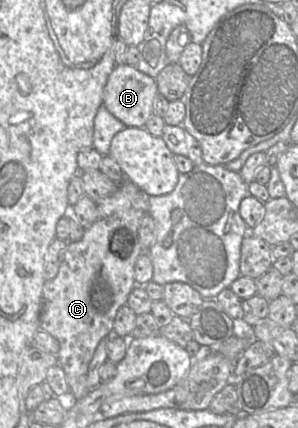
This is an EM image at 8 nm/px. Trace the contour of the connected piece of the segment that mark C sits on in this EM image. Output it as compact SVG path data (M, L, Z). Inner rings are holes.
M124 178L119 182L117 190L111 196L97 203L97 218L88 229L85 229L82 239L78 242L67 242L57 276L44 284L40 328L59 342L58 365L61 365L65 372L70 387L70 401L82 399L89 393L87 387L89 363L99 343L104 338L114 335L113 325L116 313L121 306L127 303L130 292L136 286L134 267L137 258L143 253L138 240L138 228L142 219L150 215L148 197L128 179ZM119 229L123 229L127 233L129 255L126 257L120 257L110 249L111 238Z

